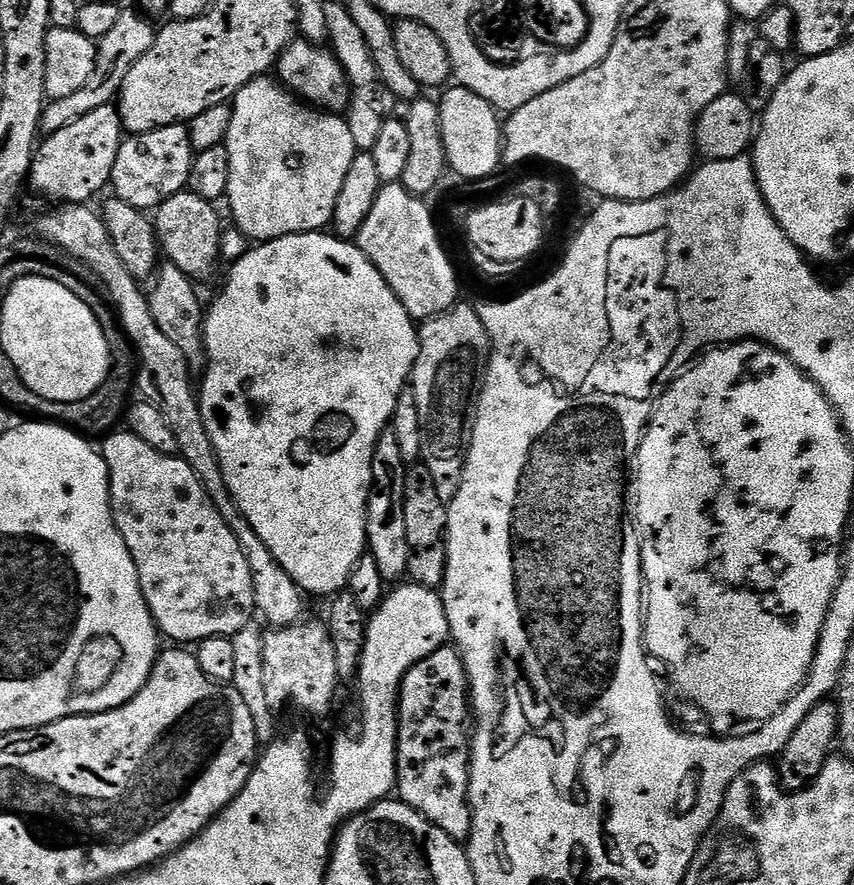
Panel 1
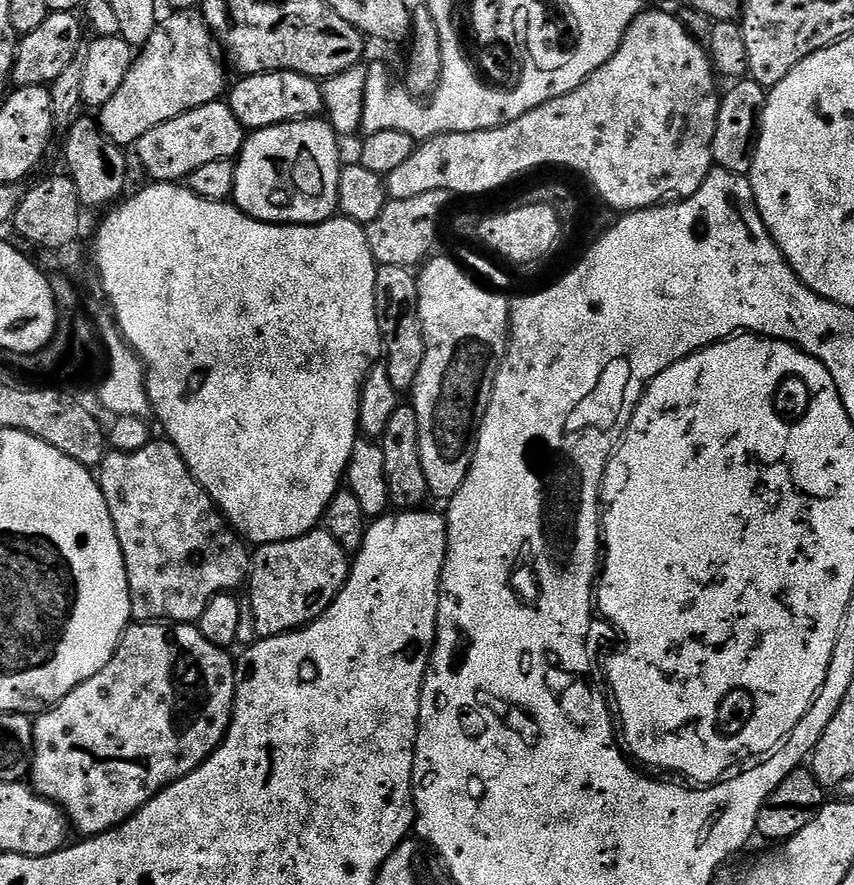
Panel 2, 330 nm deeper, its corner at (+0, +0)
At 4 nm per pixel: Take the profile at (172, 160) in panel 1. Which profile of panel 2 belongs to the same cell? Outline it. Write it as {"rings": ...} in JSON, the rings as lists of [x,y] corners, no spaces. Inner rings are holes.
{"rings":[[[217,102],[198,106],[198,110],[178,114],[178,118],[162,122],[162,126],[154,126],[154,130],[142,134],[134,149],[142,158],[142,165],[153,181],[184,182],[204,164],[235,161],[244,148],[245,139],[246,130],[238,118],[234,118],[234,110],[230,110],[226,102]]]}

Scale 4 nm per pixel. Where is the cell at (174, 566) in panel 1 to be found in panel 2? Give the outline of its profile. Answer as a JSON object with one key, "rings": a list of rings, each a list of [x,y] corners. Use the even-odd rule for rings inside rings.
{"rings":[[[153,439],[137,452],[109,451],[100,463],[98,483],[122,546],[130,582],[132,615],[137,621],[199,621],[210,598],[219,592],[232,592],[247,581],[250,552],[245,541],[233,531],[216,503],[208,497],[208,491],[190,474],[182,454],[178,454],[167,439]]]}

